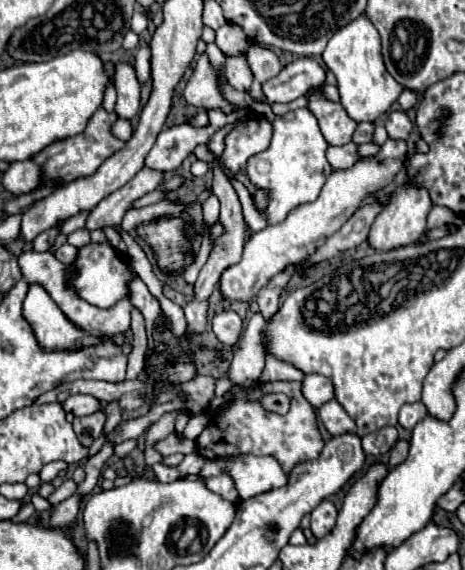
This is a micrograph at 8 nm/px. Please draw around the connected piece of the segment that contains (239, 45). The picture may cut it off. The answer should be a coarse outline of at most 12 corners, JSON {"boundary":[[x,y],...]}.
{"boundary":[[233,23],[219,27],[217,47],[227,57],[245,55],[251,41]]}

